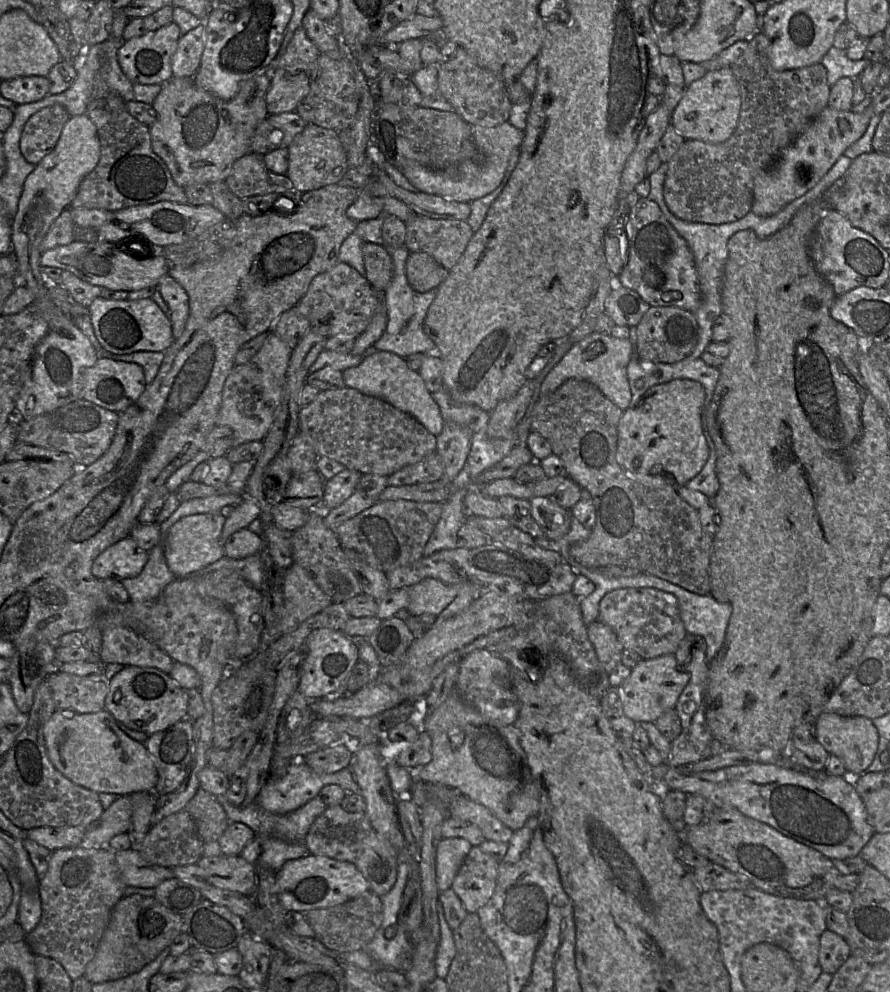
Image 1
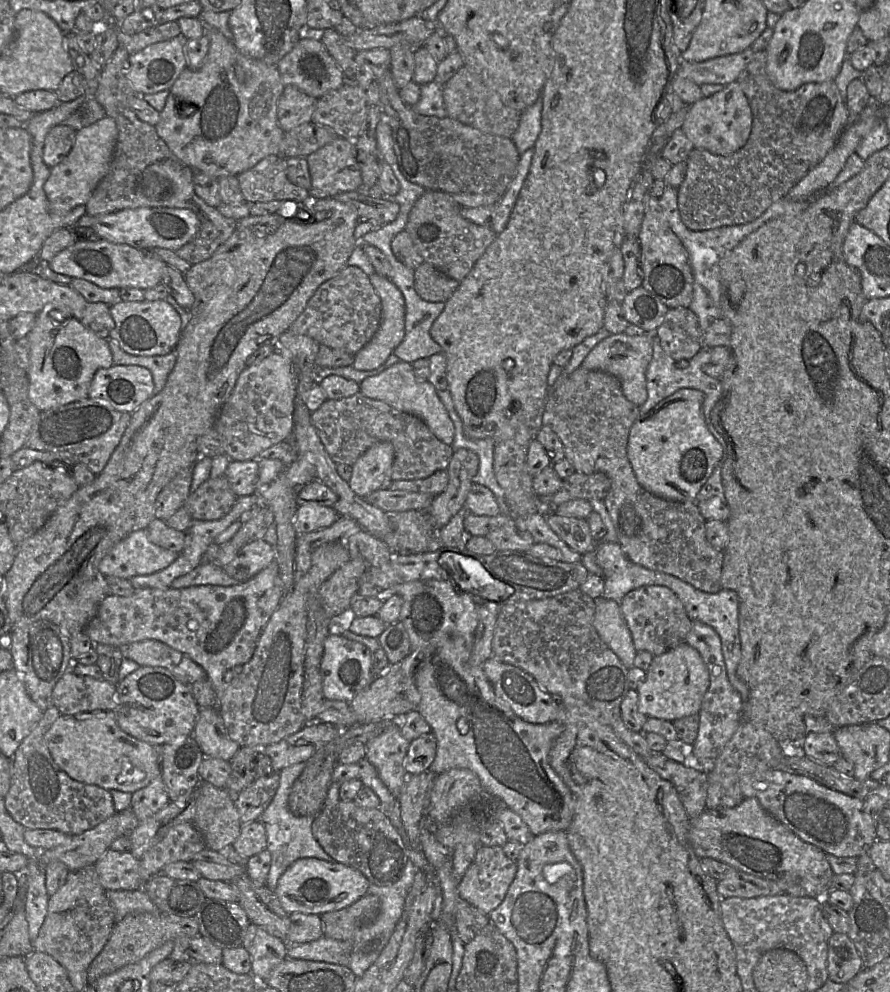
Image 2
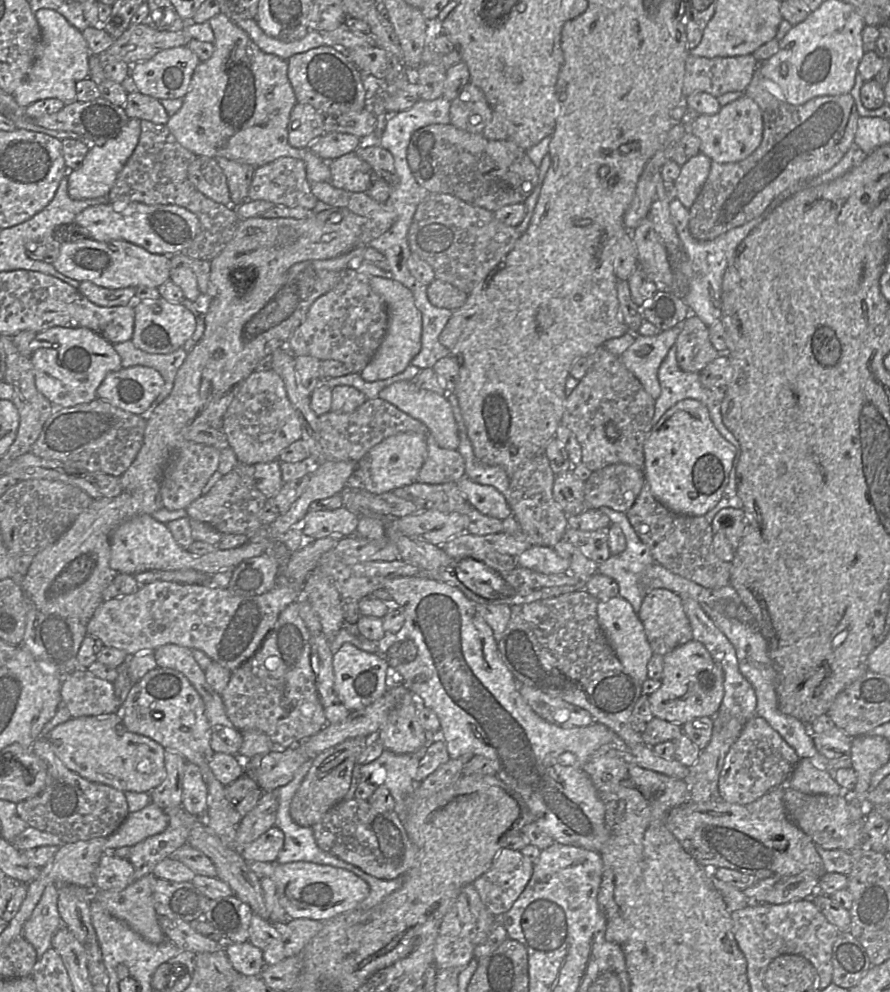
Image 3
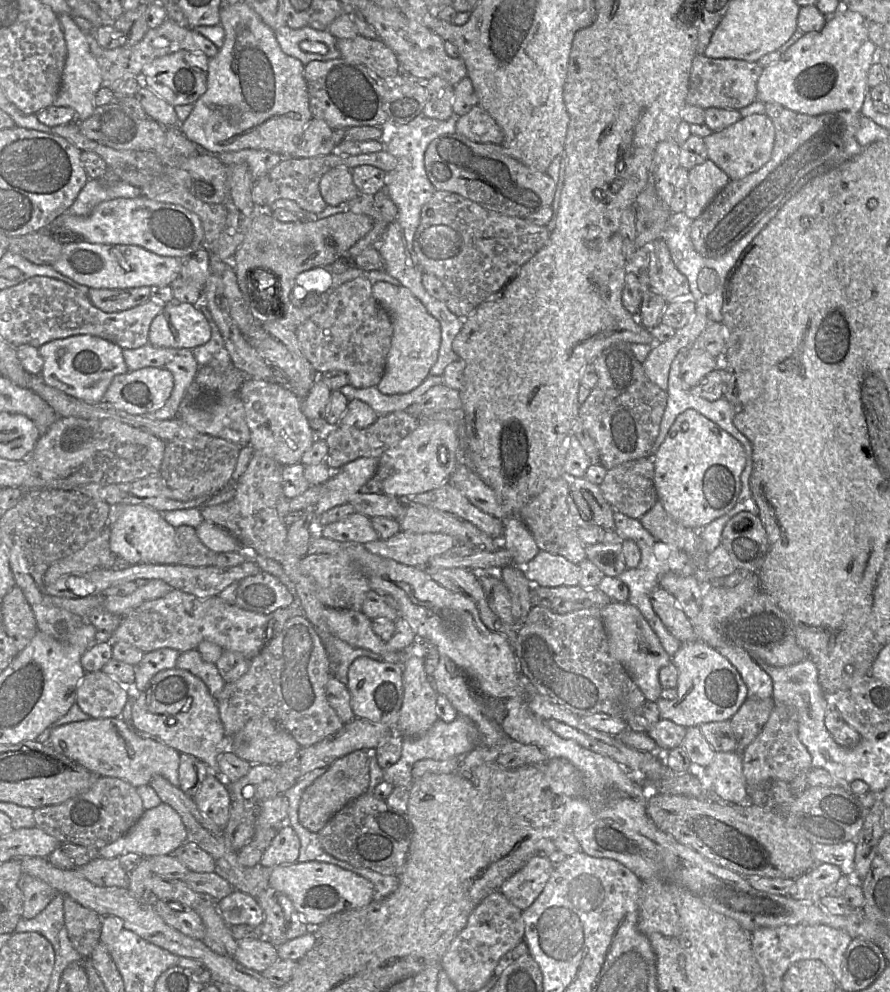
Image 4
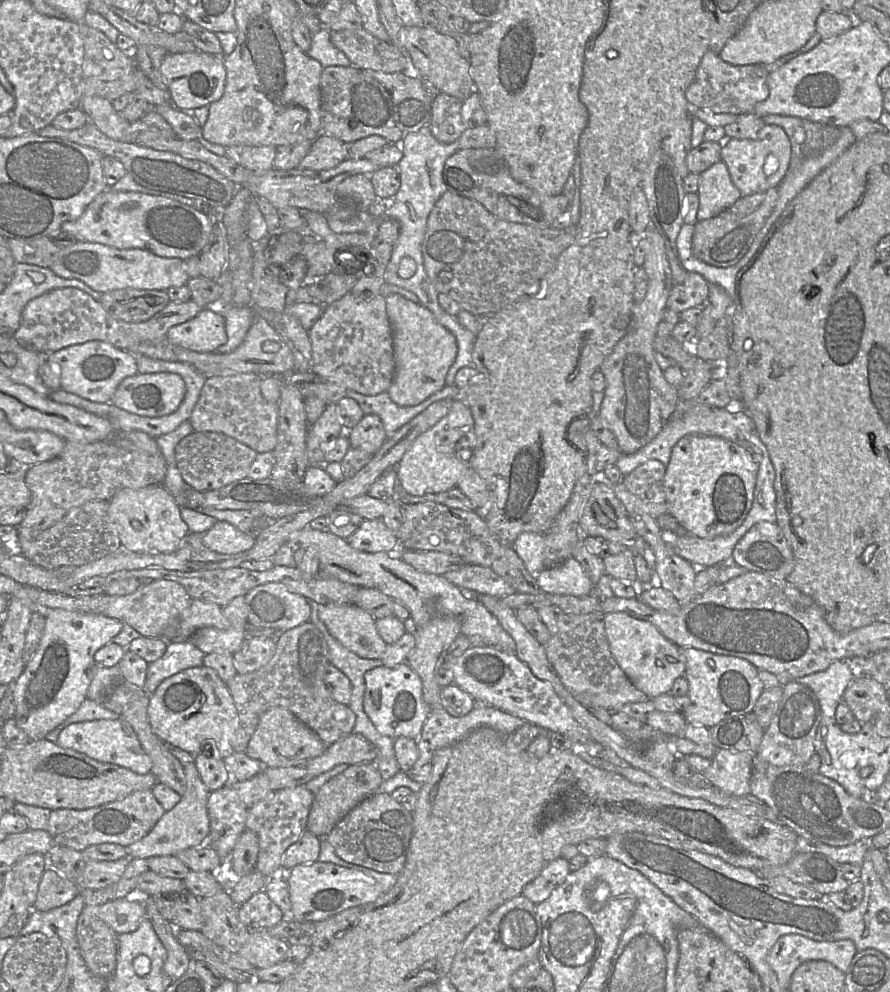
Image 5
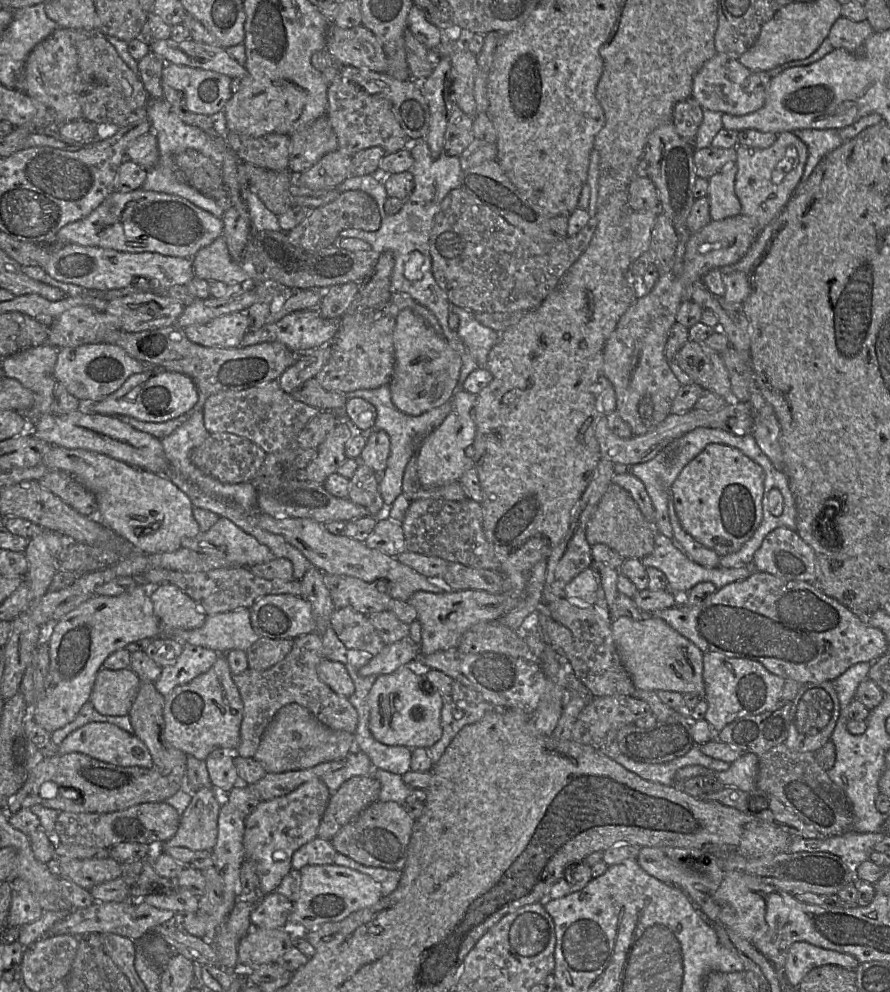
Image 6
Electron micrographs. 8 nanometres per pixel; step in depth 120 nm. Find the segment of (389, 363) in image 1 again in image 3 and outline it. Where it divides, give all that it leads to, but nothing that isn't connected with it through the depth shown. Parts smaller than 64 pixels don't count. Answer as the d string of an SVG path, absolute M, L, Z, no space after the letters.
M399 380L383 388L379 397L413 418L423 422L442 448L458 450L460 439L457 422L448 399L436 392L420 388L415 381Z

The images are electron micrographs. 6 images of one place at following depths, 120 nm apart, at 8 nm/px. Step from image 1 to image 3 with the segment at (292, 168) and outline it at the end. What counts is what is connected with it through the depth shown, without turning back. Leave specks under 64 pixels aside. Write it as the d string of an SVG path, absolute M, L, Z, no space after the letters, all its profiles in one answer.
M356 152L328 161L331 171L330 184L349 192L366 192L374 173L372 167L359 158Z

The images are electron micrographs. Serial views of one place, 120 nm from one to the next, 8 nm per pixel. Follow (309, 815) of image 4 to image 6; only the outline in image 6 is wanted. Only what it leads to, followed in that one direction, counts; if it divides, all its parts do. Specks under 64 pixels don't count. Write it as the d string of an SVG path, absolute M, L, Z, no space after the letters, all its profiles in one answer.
M374 775L354 776L333 793L318 828L318 838L328 841L365 808L378 800L380 782Z

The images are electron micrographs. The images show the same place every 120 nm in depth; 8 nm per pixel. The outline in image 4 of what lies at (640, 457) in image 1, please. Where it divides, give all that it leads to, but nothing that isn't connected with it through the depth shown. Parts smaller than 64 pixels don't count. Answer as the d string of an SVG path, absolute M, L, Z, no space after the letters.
M694 409L680 413L671 425L664 441L653 456L654 487L658 502L666 512L685 527L700 530L714 519L726 514L741 492L740 475L746 456L740 442Z

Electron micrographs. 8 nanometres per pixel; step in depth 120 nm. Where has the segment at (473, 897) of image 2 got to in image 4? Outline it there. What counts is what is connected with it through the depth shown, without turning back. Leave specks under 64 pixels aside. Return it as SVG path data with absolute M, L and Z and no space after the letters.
M539 853L532 856L527 863L499 888L509 902L522 911L537 899L549 880L555 864L549 855Z

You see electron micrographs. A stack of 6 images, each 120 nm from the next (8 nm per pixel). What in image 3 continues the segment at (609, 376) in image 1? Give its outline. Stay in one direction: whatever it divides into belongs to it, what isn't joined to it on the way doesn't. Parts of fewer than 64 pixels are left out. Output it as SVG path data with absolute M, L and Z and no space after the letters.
M677 325L654 336L636 336L635 341L619 356L654 399L661 393L657 376L659 366L674 346L680 331L681 325Z

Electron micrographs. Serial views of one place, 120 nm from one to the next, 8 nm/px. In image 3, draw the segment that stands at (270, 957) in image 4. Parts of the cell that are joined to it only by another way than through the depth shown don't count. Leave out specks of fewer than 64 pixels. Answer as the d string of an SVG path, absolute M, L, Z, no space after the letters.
M249 941L226 944L226 955L238 974L260 976L266 964L261 949Z

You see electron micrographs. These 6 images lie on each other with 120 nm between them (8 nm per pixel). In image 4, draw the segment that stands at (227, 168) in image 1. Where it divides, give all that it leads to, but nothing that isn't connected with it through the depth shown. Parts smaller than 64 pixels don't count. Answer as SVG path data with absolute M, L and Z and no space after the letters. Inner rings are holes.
M237 2L235 4L225 5L222 7L220 10L220 25L223 27L225 32L224 43L219 48L218 53L209 58L206 91L194 104L192 104L193 109L187 119L180 122L177 127L189 141L202 146L212 153L221 154L226 152L253 149L267 150L277 153L284 158L293 157L293 153L297 151L298 147L302 143L306 125L313 118L309 106L307 83L304 78L305 65L300 60L288 56L282 51L274 31L267 24L265 24L261 17L245 2ZM345 167L326 172L319 188L324 201L331 206L342 206L361 194L353 182L351 171Z

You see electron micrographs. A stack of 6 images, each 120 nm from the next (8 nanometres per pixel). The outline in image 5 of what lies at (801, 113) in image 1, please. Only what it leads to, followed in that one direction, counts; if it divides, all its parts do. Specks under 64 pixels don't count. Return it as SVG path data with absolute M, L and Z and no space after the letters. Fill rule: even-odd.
M803 119L801 127L805 130L806 139L802 144L799 144L796 142L795 137L792 137L791 160L787 171L793 171L795 168L799 167L803 159L810 156L818 155L822 153L826 148L834 144L840 136L839 128L846 126L833 126ZM778 187L765 192L742 195L733 205L714 217L698 220L694 225L692 253L695 258L717 267L735 265L748 252L755 235L773 211Z

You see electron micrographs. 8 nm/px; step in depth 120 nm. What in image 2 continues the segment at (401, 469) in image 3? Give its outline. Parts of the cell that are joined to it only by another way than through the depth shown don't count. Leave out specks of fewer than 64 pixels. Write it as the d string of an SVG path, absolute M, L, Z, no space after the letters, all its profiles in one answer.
M388 441L377 442L368 448L352 466L349 486L360 497L385 488L392 480L395 451Z

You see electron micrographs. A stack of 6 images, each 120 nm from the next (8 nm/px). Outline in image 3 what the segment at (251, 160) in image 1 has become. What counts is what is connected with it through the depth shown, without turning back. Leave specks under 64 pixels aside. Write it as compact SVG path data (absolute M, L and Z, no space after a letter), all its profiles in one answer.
M279 157L256 167L247 196L250 200L308 210L313 210L318 202L311 191L305 163L291 157Z

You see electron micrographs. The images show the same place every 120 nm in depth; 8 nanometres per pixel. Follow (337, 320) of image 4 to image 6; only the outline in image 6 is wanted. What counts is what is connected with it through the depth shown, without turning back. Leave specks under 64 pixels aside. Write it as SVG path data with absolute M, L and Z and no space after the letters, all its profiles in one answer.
M365 311L347 313L338 322L338 330L329 342L330 357L316 375L319 384L326 390L346 395L355 390L374 389L389 384L396 363L393 341L395 317L384 311Z

